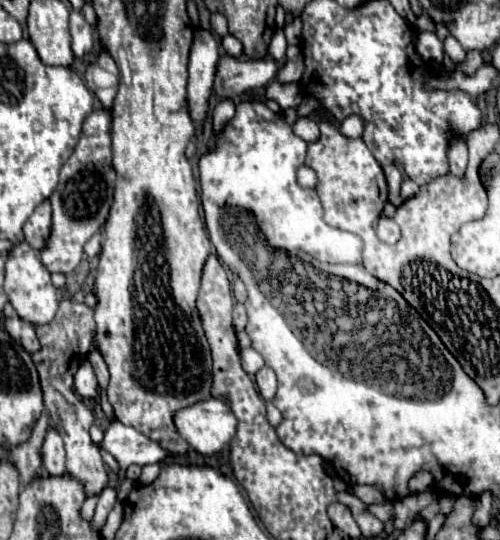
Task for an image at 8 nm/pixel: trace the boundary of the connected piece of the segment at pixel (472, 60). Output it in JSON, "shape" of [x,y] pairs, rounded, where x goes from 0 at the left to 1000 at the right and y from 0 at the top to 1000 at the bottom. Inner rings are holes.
{"shape":[[[940,93],[940,96],[932,96],[932,111],[912,119],[912,130],[920,130],[920,133],[944,141],[964,119],[968,119],[968,104],[964,104],[964,96],[960,96],[960,93]]]}

